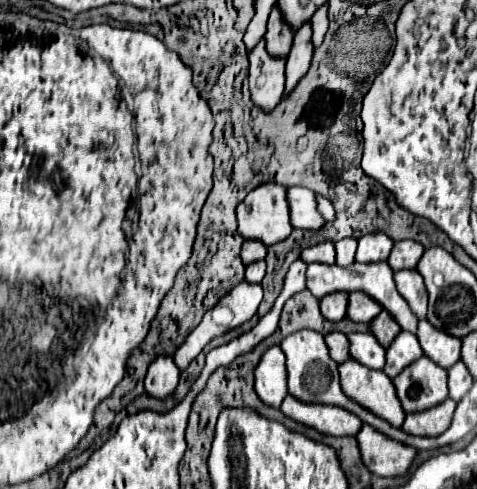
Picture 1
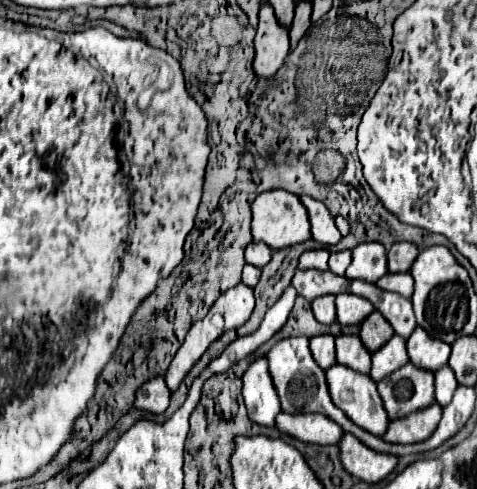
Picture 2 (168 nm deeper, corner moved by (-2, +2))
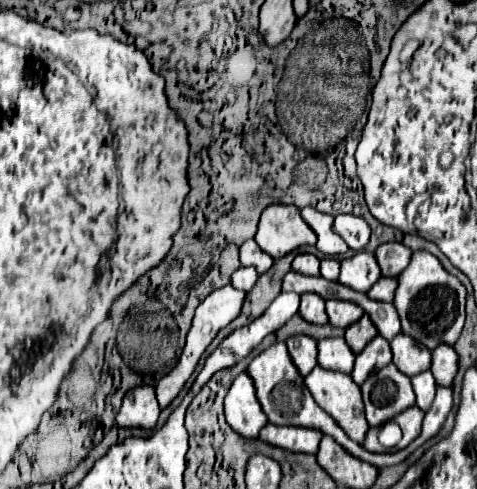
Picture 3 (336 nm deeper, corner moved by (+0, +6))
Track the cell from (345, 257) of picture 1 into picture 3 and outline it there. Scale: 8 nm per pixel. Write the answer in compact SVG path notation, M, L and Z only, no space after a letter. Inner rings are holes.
M322 260L320 262L320 276L326 278L326 280L338 280L338 268L340 268L340 262Z

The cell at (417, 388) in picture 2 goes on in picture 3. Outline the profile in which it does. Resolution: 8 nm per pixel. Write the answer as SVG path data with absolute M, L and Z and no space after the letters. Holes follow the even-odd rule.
M394 364L378 370L362 386L362 402L370 428L390 422L394 416L414 406L414 392L410 378L404 376Z

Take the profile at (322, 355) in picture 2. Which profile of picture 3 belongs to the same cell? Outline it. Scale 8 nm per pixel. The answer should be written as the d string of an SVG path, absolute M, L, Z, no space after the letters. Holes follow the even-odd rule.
M292 336L286 340L286 346L290 348L290 358L294 360L298 372L306 376L316 366L316 340L310 336Z

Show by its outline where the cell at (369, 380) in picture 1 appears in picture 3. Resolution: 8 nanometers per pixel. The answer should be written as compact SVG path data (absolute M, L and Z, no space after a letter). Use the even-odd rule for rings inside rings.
M316 366L306 378L304 378L304 386L312 392L316 404L346 432L346 436L358 444L364 442L364 436L368 432L368 422L364 418L364 406L362 406L362 396L360 396L360 388L358 384L352 382L352 378L348 374L342 372L330 372L324 370L320 366Z

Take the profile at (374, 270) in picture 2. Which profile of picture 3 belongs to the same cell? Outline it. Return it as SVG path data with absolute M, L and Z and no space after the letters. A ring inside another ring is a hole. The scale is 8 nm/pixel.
M356 252L352 258L342 260L338 282L354 288L356 292L368 292L380 278L380 268L370 252Z

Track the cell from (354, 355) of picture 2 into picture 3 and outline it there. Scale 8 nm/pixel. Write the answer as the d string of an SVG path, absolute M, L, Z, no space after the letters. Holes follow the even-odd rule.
M324 338L318 340L318 366L342 374L350 374L354 366L354 352L346 346L344 338Z

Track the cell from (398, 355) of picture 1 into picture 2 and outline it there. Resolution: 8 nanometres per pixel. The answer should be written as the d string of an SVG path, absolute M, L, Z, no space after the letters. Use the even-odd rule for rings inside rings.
M392 336L378 352L372 354L372 370L370 376L380 382L382 378L390 376L404 364L408 364L408 350L404 348L404 338L402 336Z

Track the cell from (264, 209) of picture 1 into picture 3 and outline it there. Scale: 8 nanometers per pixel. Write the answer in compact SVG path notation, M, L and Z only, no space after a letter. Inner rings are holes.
M276 204L262 212L254 240L268 256L278 260L300 246L314 246L316 234L310 232L296 206Z

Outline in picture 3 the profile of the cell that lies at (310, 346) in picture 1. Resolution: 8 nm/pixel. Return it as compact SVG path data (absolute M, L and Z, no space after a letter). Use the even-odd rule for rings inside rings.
M284 342L272 344L268 350L264 350L260 356L256 356L248 364L246 374L250 374L250 378L254 380L258 402L262 404L262 410L266 412L266 418L270 424L318 428L326 436L332 436L334 440L338 440L338 444L342 444L342 448L346 448L346 452L354 452L354 444L350 444L350 438L342 432L342 428L338 424L334 424L334 420L330 420L330 416L326 416L326 412L322 412L322 408L312 400L310 392L304 386L304 378L298 374L298 370L294 368L294 364L290 360L290 354L288 354Z

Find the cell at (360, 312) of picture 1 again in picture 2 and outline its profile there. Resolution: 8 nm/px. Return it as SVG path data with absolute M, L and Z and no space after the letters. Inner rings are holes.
M340 294L340 296L336 296L338 322L344 324L344 326L360 324L372 312L374 312L372 304L368 304L368 300L360 298L360 296L352 296L352 294Z

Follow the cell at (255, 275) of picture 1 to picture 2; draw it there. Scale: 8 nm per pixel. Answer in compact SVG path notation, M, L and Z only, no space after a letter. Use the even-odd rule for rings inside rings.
M246 264L244 266L244 272L242 272L242 282L246 284L246 286L250 286L250 288L254 288L256 284L258 284L258 280L260 280L260 268L256 268L256 266L252 266L252 264Z

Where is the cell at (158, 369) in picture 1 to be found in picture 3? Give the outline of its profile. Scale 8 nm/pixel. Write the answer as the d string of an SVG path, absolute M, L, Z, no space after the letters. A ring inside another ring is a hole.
M136 386L132 388L116 414L116 428L154 428L160 408L154 394L154 386Z

